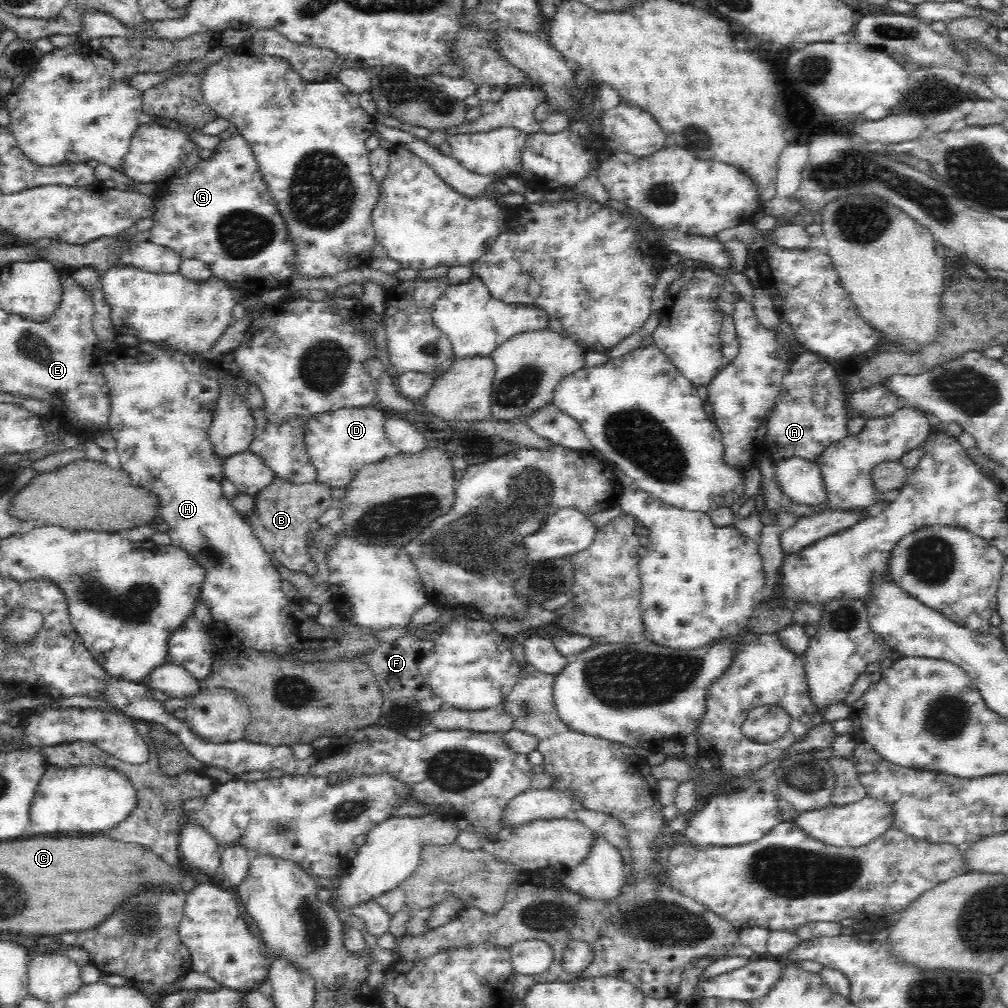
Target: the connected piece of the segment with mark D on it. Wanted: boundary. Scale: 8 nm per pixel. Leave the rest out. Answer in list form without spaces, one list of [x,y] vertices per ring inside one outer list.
[[[374,406],[348,409],[316,415],[305,422],[304,451],[316,471],[316,481],[330,488],[345,487],[355,474],[367,465],[376,465],[392,456],[392,445],[387,441],[385,418]]]

